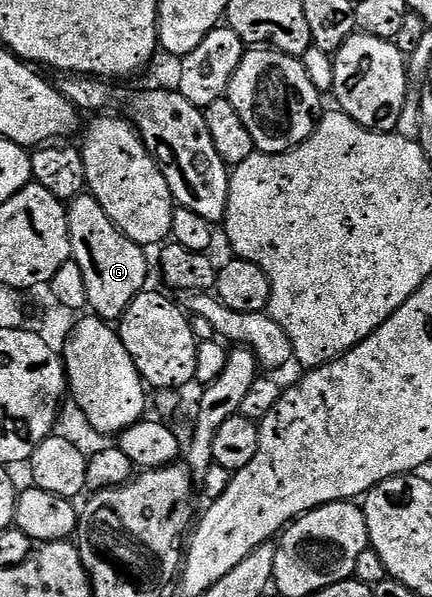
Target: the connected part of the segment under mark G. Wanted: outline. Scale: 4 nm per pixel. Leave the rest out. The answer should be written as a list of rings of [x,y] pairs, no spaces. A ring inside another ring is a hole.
[[[85,193],[71,204],[70,222],[73,240],[84,246],[75,252],[74,259],[86,277],[91,310],[105,321],[122,318],[152,279],[149,252],[122,234],[91,194]]]

